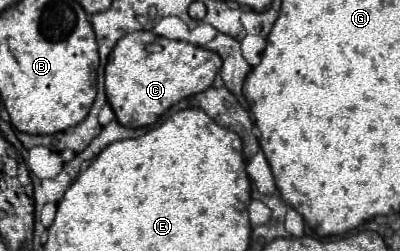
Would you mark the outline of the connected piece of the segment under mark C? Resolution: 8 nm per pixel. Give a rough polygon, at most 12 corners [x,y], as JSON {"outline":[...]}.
{"outline":[[152,31],[124,35],[106,97],[154,125],[212,85],[220,55]]}

